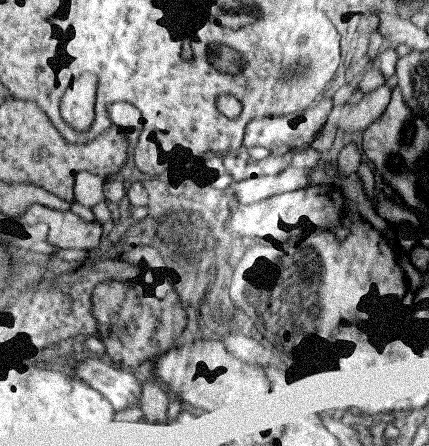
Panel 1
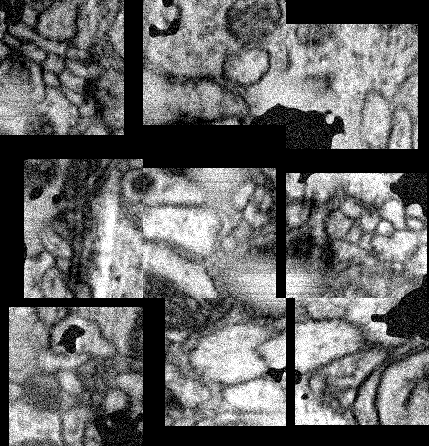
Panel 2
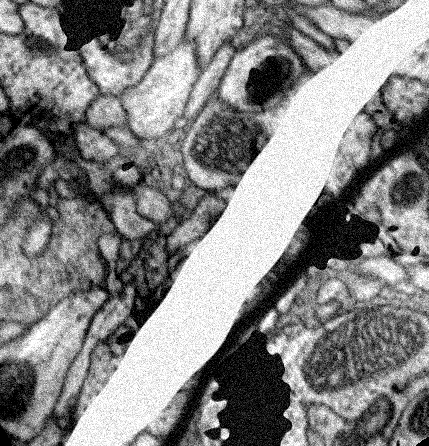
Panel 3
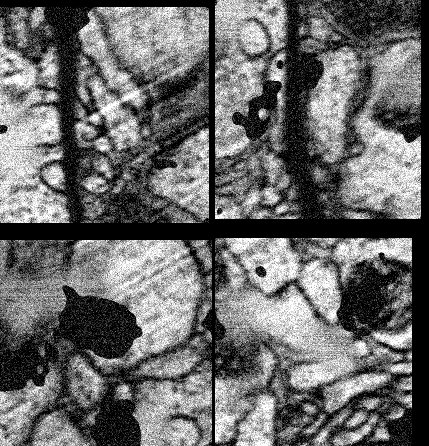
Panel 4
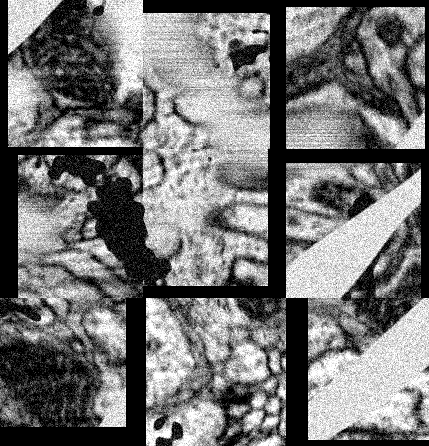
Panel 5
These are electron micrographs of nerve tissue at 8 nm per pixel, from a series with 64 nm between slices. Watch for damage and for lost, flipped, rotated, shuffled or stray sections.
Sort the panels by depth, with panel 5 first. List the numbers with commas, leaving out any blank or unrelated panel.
5, 2, 4, 1, 3

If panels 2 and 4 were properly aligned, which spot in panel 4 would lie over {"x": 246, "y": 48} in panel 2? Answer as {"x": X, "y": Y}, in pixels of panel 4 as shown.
{"x": 236, "y": 43}

